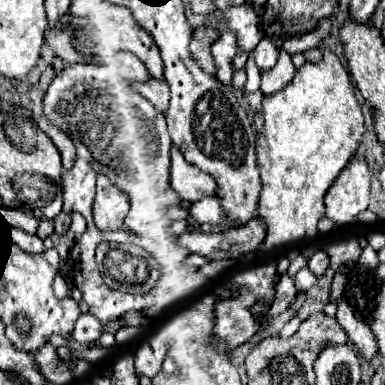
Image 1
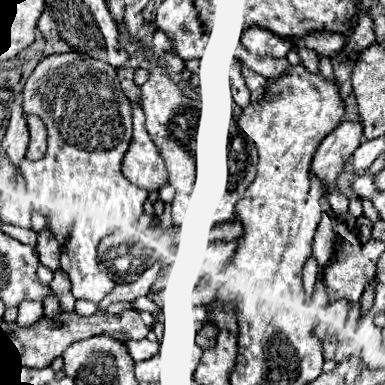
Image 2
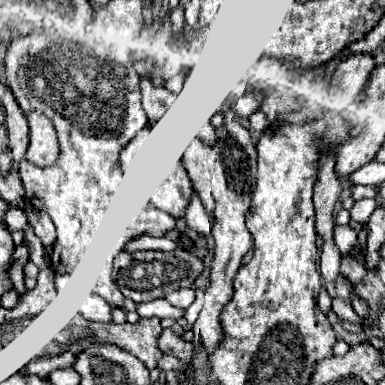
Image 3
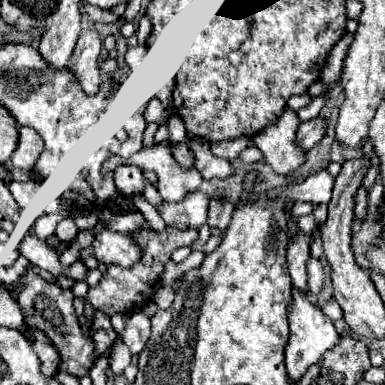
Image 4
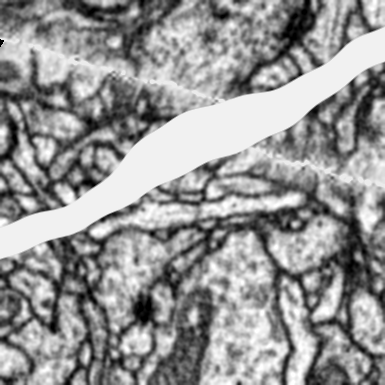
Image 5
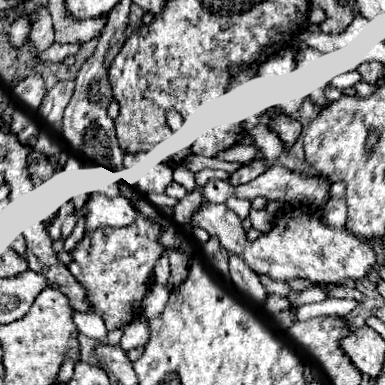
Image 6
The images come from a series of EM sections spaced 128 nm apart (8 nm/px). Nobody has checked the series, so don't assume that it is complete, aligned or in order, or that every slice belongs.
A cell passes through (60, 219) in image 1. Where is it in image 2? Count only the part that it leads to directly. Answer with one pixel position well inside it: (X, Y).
(49, 251)

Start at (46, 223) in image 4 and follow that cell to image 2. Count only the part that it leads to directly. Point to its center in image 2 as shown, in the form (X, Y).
(83, 97)

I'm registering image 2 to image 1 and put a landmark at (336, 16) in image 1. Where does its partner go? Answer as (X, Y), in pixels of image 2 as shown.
(346, 23)

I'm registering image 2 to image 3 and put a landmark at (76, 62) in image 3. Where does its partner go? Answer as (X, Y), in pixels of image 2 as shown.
(74, 73)

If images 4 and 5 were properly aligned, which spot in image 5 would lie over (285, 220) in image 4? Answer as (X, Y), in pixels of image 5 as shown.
(288, 226)

